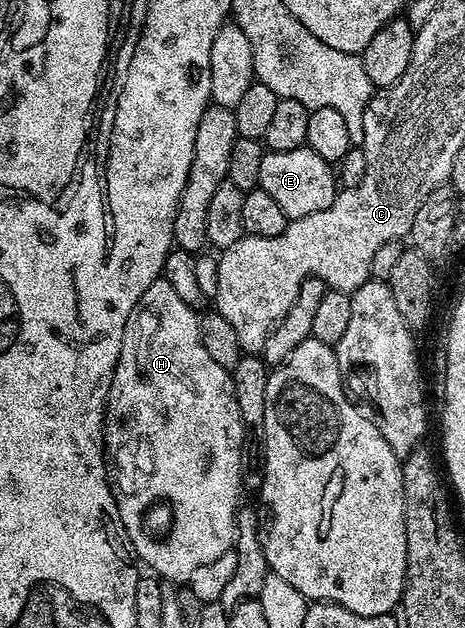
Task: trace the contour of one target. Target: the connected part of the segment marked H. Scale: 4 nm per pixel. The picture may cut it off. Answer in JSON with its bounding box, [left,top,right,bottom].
[103,279,245,583]

